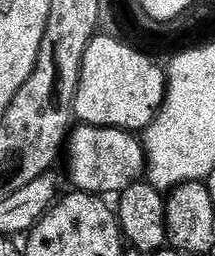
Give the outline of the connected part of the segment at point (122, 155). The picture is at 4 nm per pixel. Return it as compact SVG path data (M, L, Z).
M76 125L67 138L65 158L69 160L69 178L76 185L74 187L80 193L96 194L98 196L110 196L109 194L113 192L114 194L121 193L131 183L140 181L147 168L142 141L134 133L122 127Z

